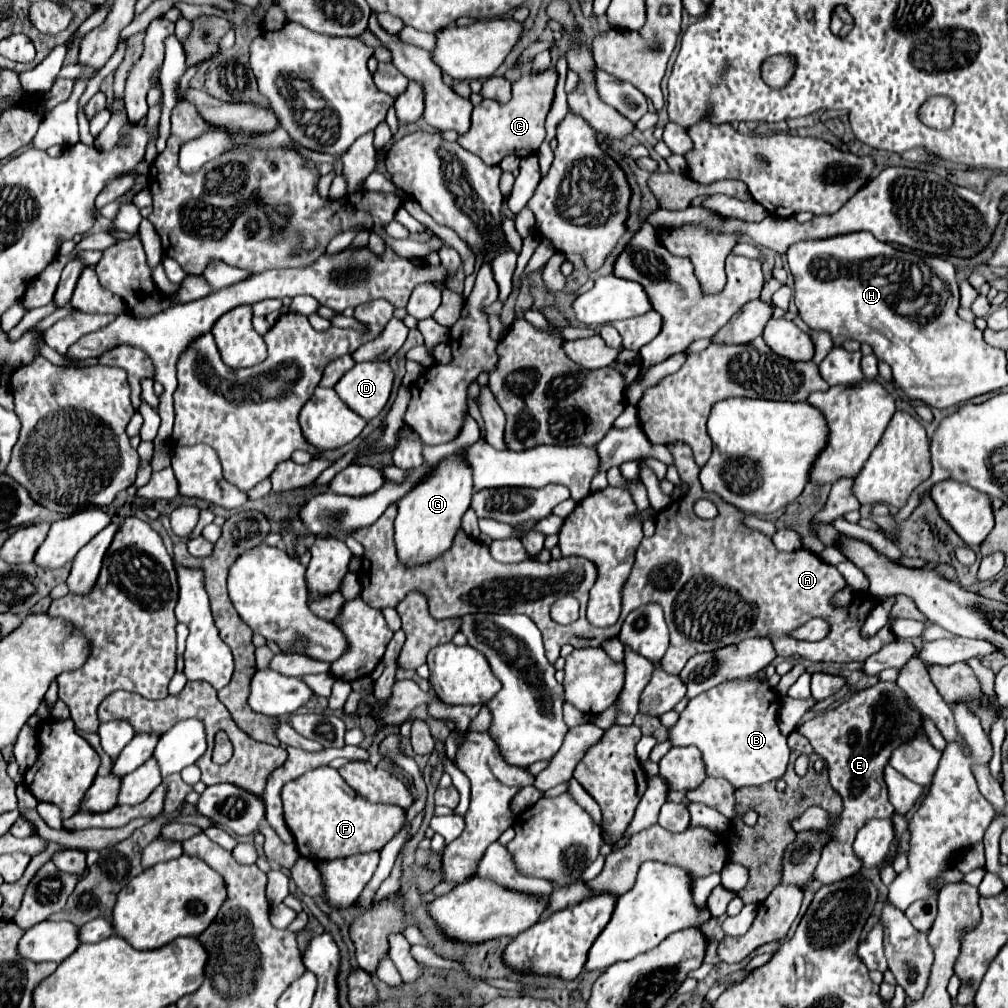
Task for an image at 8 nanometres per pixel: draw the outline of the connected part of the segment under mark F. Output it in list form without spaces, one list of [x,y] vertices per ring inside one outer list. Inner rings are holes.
[[[321,766],[285,784],[281,792],[285,822],[295,836],[297,850],[309,860],[337,860],[361,852],[381,850],[405,822],[405,810],[391,804],[371,804],[347,786],[331,766]]]

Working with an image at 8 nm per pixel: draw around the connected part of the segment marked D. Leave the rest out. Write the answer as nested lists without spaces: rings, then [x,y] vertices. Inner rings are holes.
[[[387,362],[355,364],[335,386],[339,398],[361,418],[371,420],[385,408],[393,384]]]

